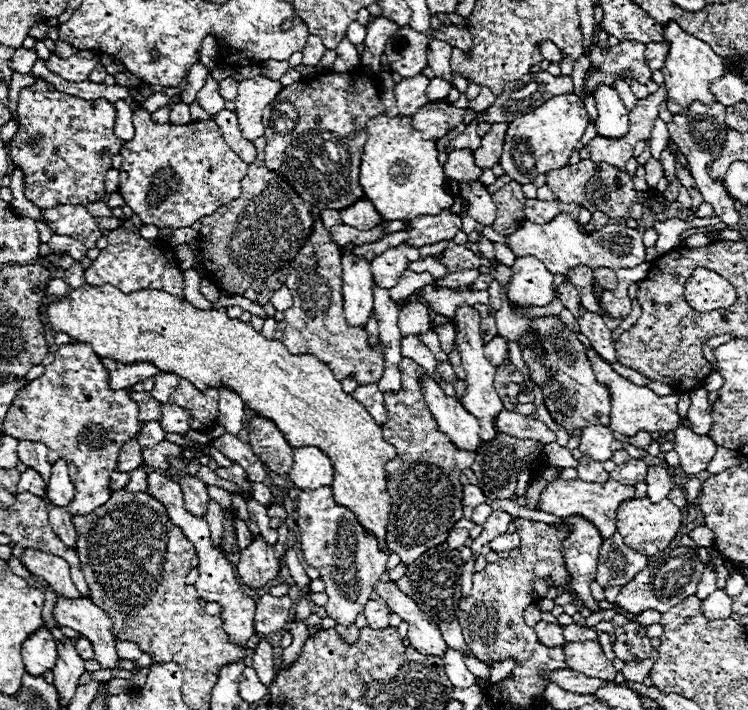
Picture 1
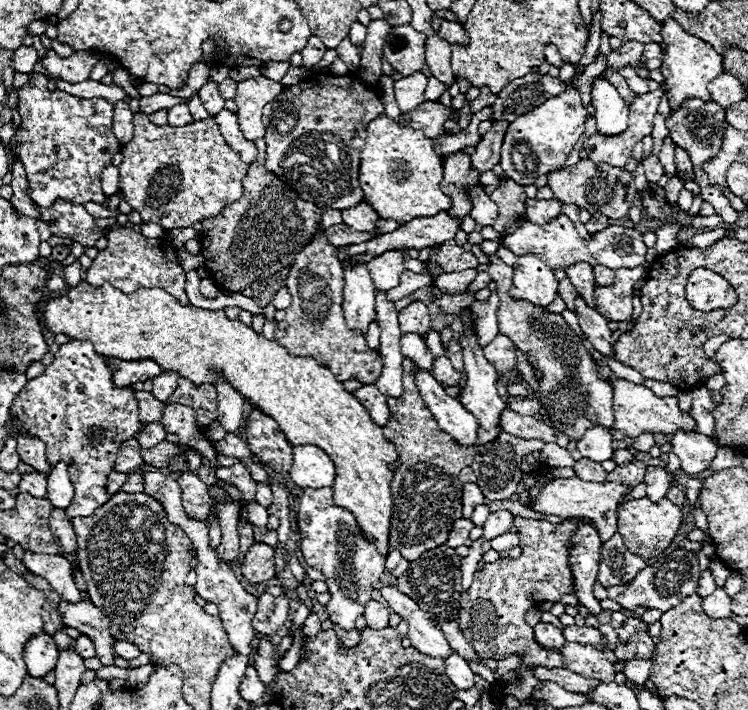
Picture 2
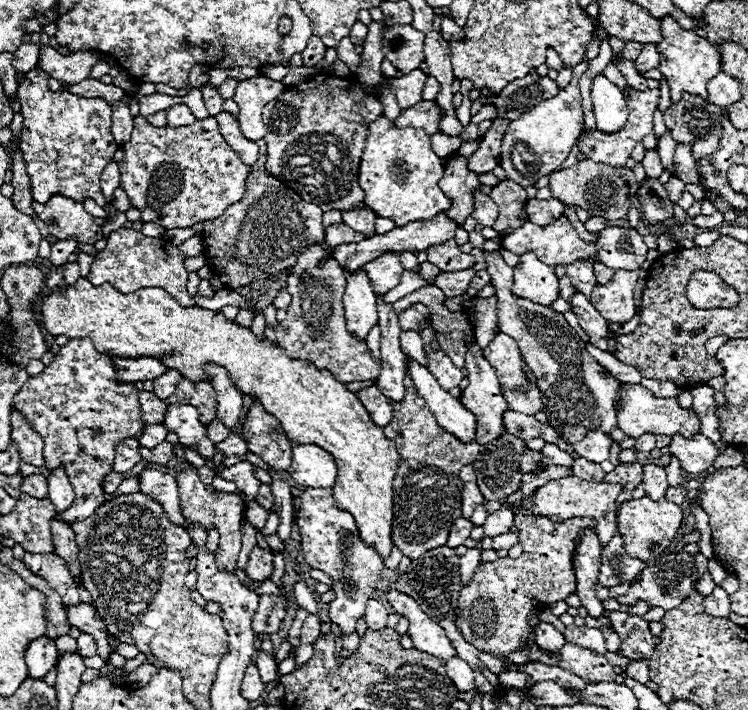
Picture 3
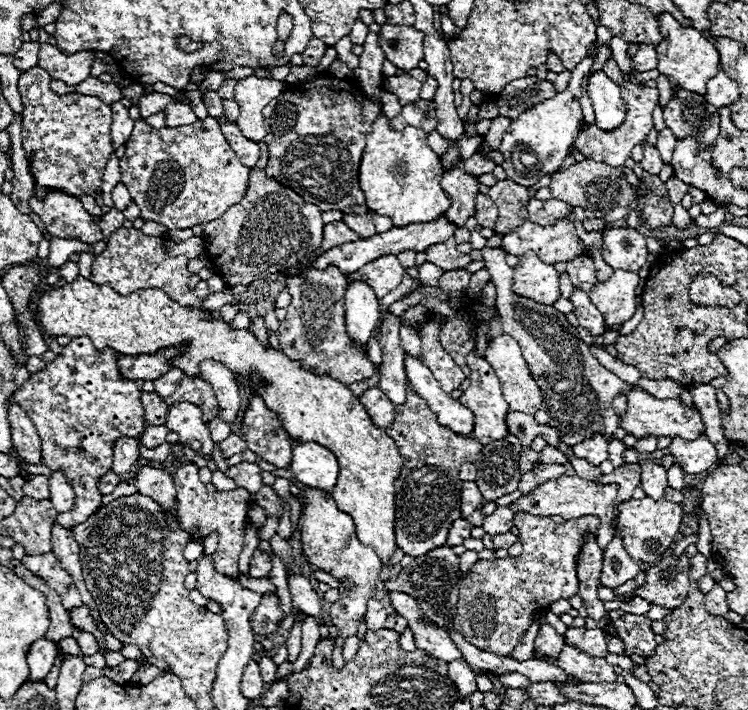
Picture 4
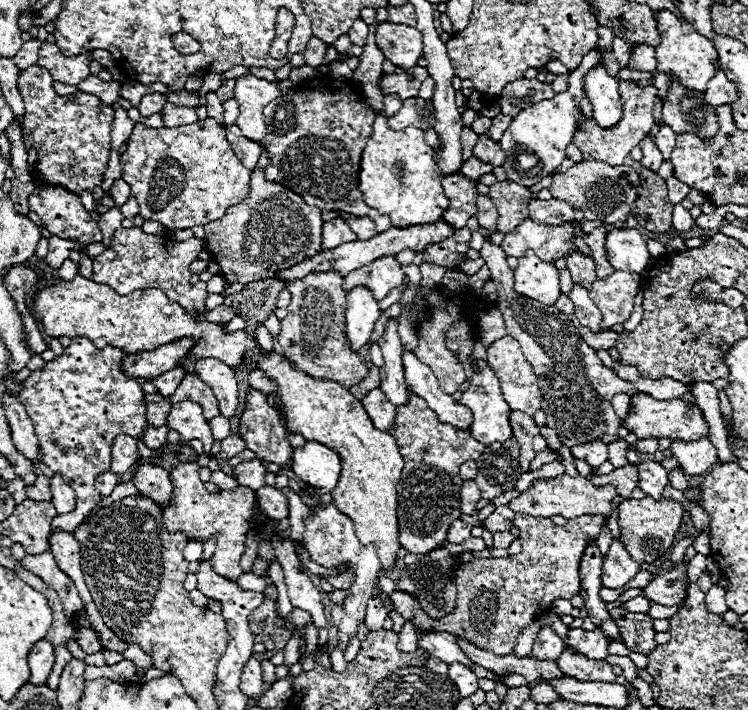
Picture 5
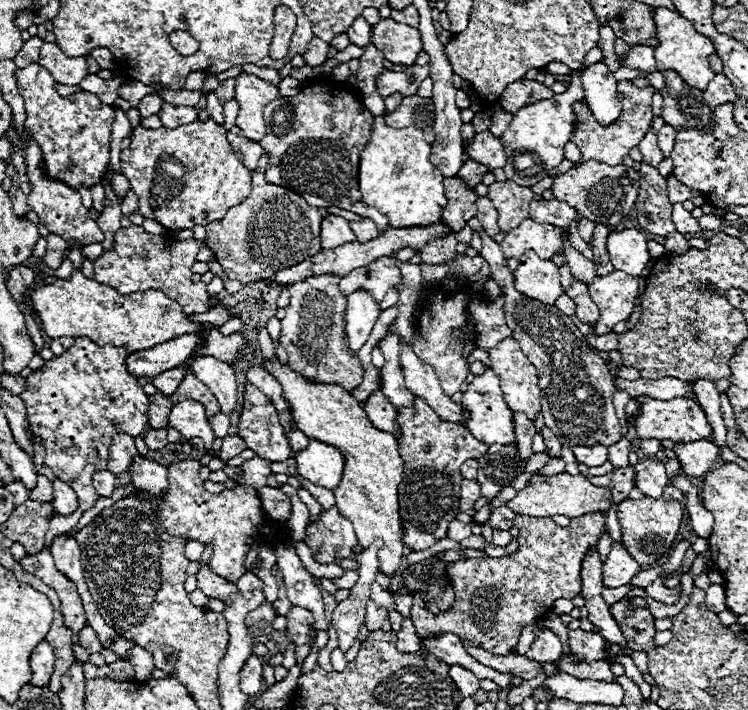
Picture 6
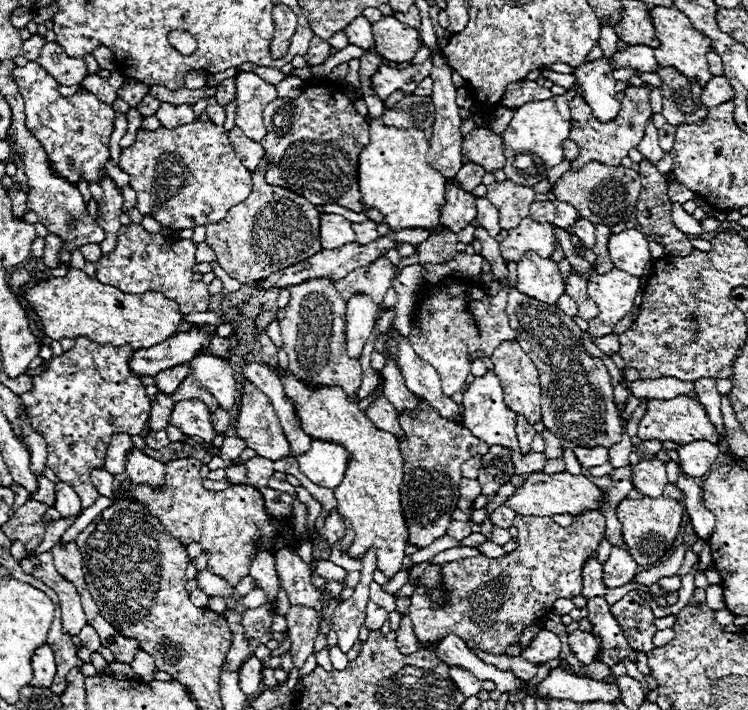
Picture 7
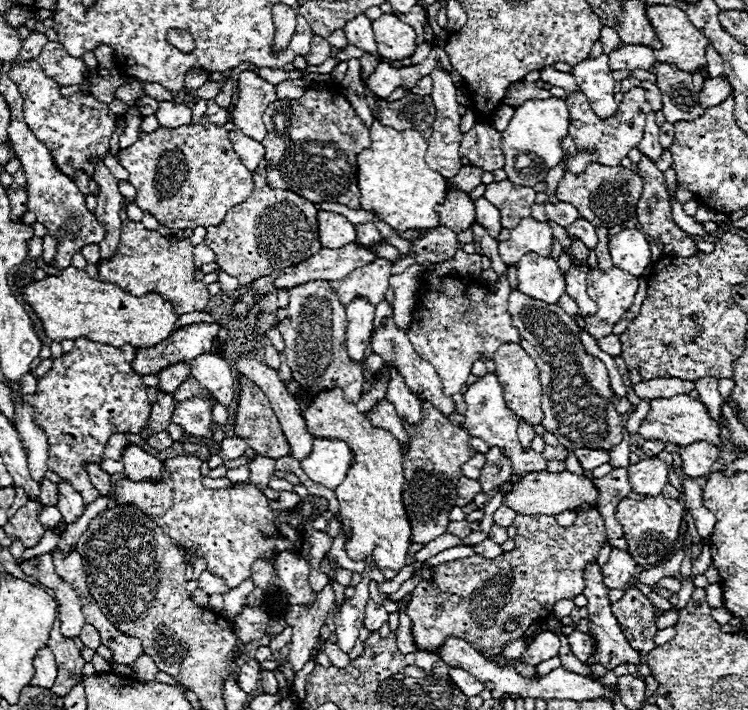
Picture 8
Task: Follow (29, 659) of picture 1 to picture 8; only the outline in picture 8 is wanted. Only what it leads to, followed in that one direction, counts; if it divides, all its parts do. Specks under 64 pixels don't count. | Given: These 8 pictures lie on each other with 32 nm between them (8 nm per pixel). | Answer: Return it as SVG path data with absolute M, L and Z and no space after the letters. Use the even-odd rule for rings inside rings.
M48 646L44 650L40 650L40 654L34 658L34 668L36 668L36 674L30 684L40 686L40 688L52 688L52 684L58 676L58 666L56 666L54 654Z

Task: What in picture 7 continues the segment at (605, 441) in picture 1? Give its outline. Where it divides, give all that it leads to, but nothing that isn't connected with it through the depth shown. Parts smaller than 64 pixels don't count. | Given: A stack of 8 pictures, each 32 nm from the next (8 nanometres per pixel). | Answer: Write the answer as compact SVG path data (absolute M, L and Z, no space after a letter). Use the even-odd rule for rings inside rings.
M602 446L598 448L592 448L592 450L584 450L584 448L576 448L574 450L578 462L584 466L584 468L594 468L594 466L600 466L604 462L608 462L608 450L604 450Z

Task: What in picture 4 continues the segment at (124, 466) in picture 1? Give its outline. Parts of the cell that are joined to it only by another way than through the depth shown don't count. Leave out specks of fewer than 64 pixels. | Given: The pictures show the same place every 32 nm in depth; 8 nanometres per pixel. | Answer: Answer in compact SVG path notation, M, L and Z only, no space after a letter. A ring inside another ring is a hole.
M118 438L114 444L114 462L112 472L126 474L132 470L132 466L140 460L138 452L138 440L136 438Z

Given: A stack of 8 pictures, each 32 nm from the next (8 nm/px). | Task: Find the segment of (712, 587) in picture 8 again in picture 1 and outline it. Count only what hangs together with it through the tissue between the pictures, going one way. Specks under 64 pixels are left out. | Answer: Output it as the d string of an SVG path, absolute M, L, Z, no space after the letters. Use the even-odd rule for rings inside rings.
M718 588L708 598L702 600L704 616L712 618L712 620L716 620L716 618L730 618L730 614L732 614L730 602L732 602L732 598L722 588Z

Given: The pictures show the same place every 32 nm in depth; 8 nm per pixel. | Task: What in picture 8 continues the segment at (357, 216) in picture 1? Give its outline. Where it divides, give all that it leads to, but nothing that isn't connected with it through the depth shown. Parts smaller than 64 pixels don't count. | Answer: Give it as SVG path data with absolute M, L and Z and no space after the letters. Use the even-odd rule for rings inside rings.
M366 222L366 224L360 224L360 226L354 226L354 228L356 228L358 240L360 240L362 244L378 244L378 242L382 242L380 230L378 230L372 222Z

